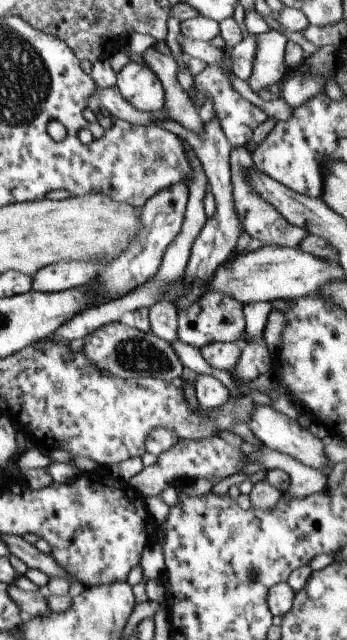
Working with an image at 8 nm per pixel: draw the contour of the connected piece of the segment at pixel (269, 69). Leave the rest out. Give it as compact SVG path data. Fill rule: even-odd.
M271 29L256 35L256 56L252 64L252 72L247 80L250 88L258 94L262 88L277 84L288 73L284 66L287 42L283 33Z

